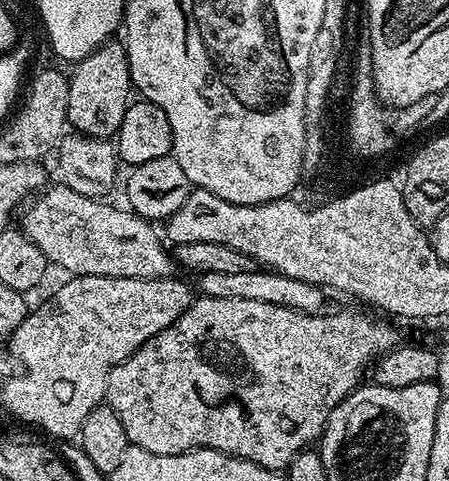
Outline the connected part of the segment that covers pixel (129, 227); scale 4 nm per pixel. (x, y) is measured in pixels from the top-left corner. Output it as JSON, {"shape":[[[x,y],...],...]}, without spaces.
{"shape":[[[51,184],[26,203],[22,211],[24,214],[21,229],[29,236],[29,240],[33,240],[33,244],[37,244],[37,248],[41,248],[41,252],[52,267],[60,266],[61,269],[68,270],[66,273],[71,276],[172,277],[177,270],[175,259],[172,251],[165,245],[160,231],[158,234],[155,231],[158,229],[152,223],[146,218],[137,216],[130,208],[124,208],[122,205],[110,206],[109,203],[107,200],[81,196],[81,192],[73,192],[73,188],[62,184]]]}

